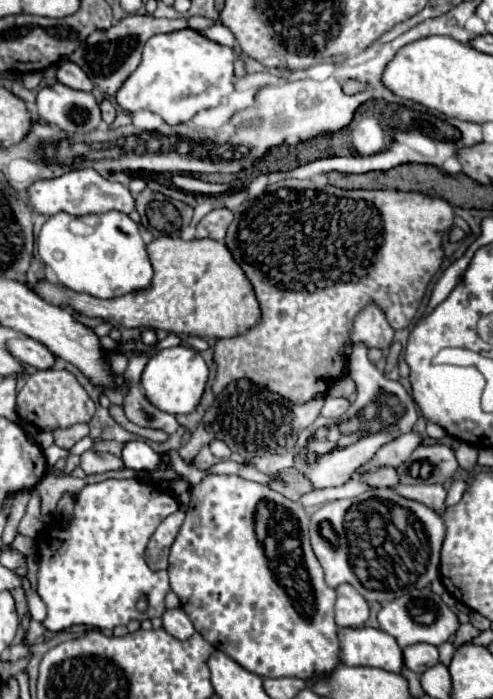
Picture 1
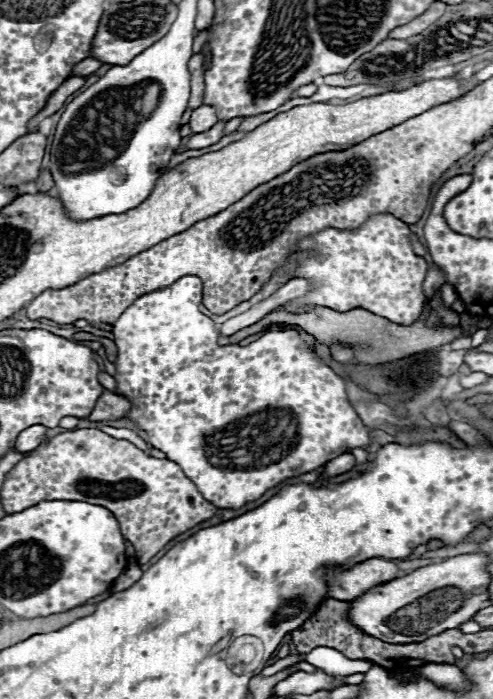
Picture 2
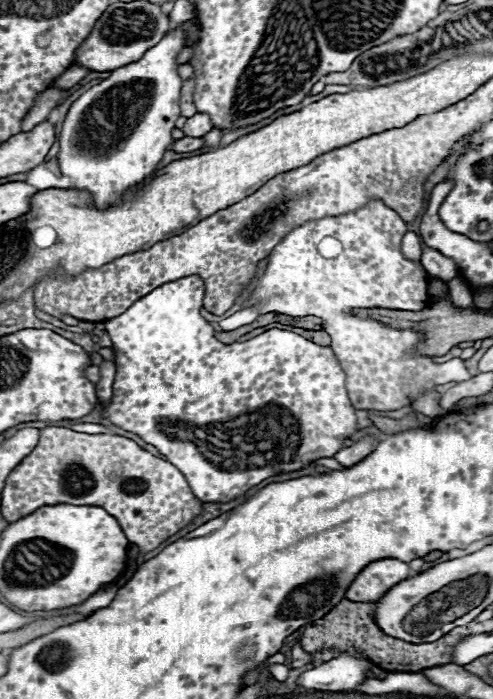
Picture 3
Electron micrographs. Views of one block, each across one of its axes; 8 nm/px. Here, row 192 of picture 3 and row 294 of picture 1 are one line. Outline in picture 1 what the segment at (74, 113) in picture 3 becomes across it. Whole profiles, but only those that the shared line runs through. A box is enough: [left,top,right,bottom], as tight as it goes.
[38,212,152,298]

